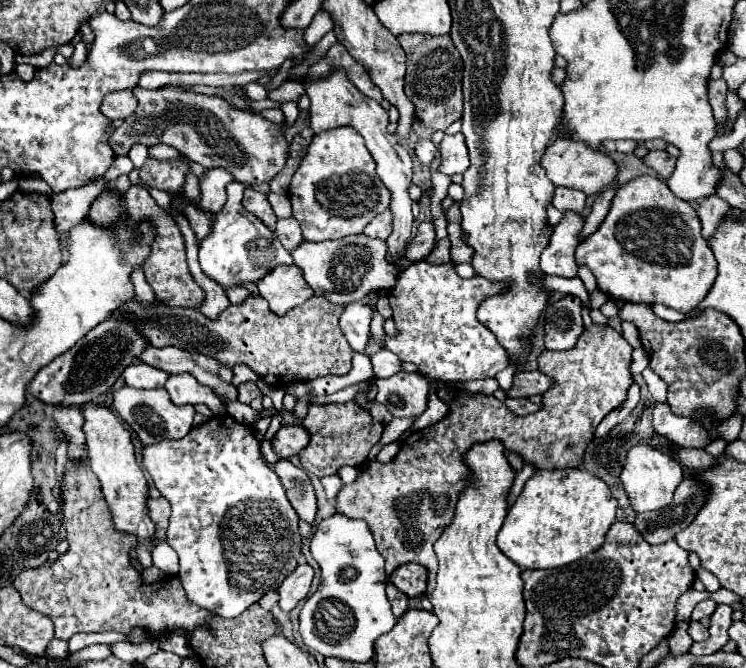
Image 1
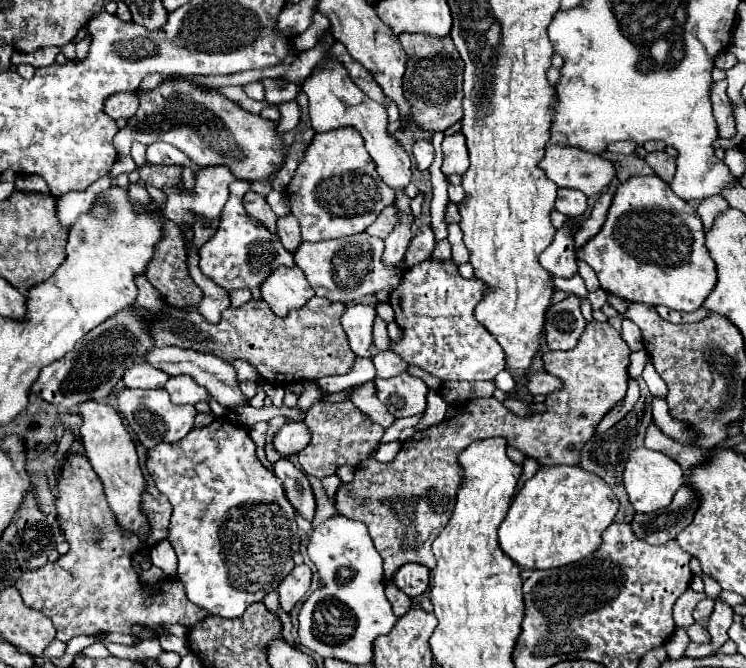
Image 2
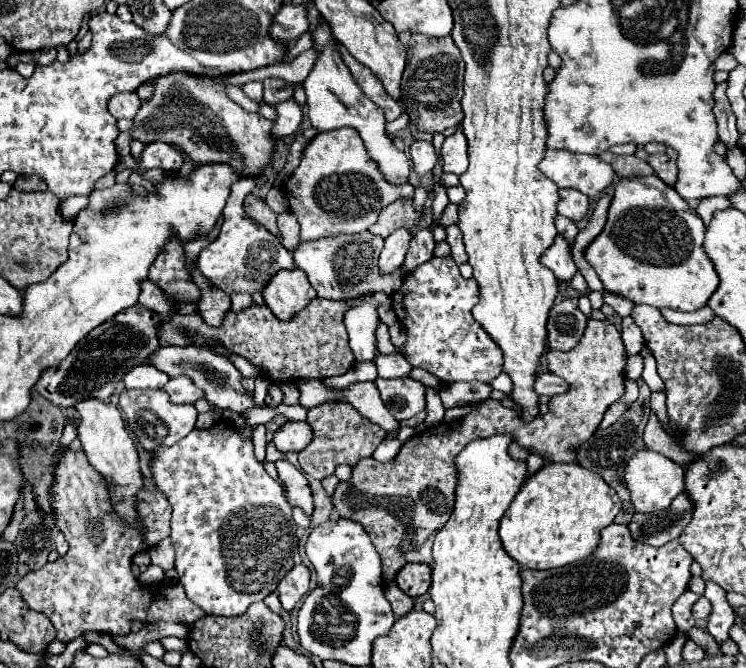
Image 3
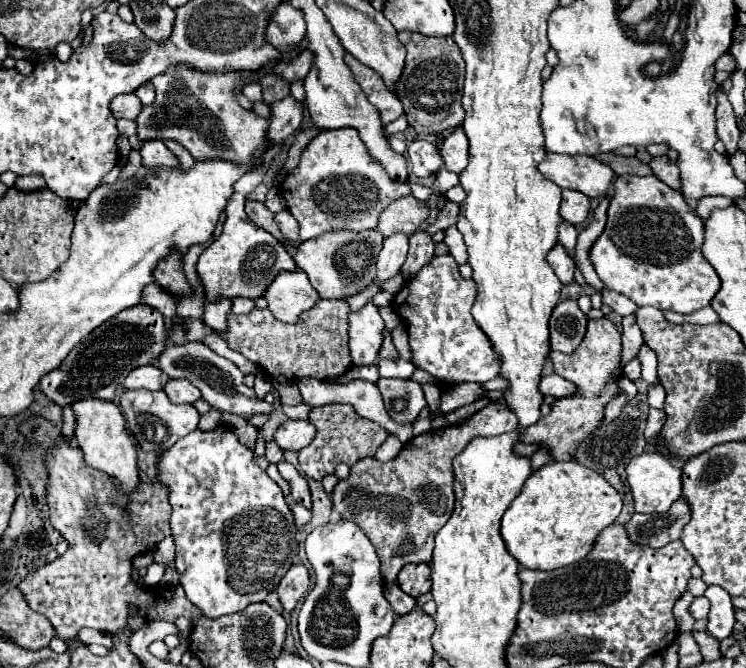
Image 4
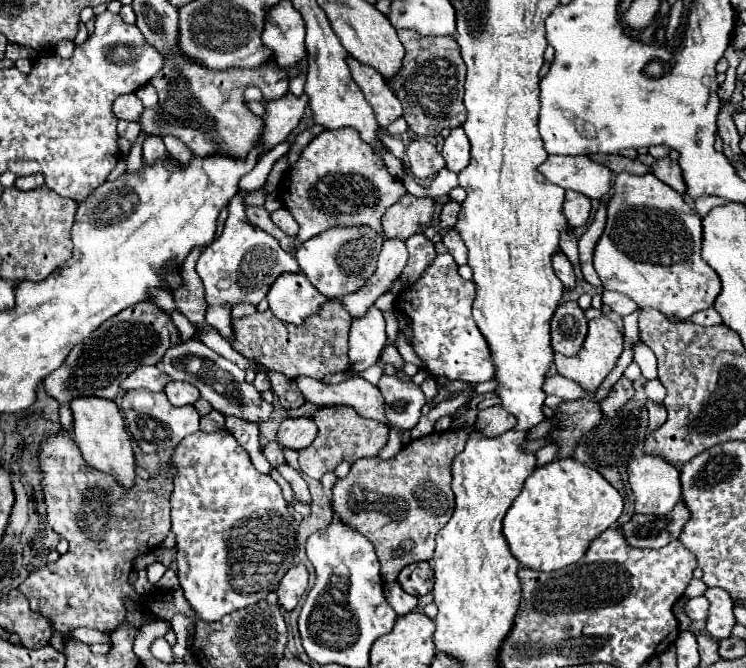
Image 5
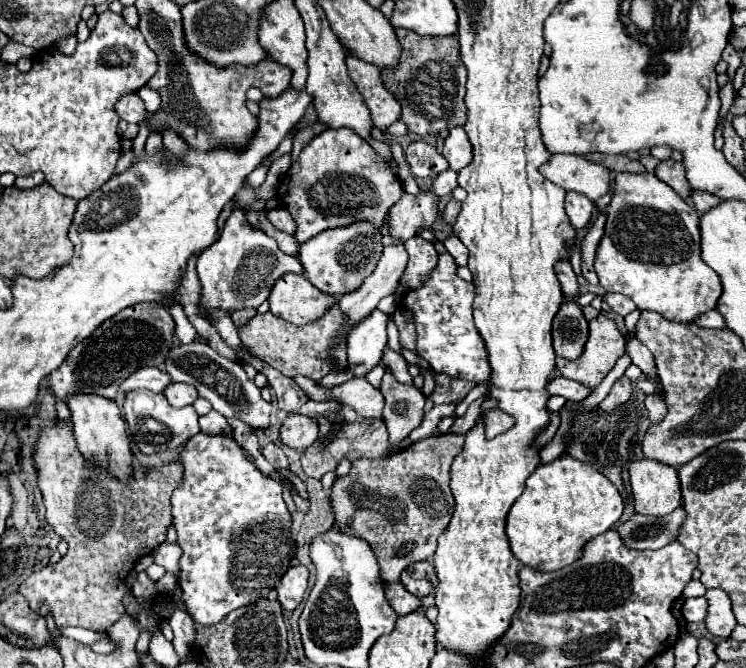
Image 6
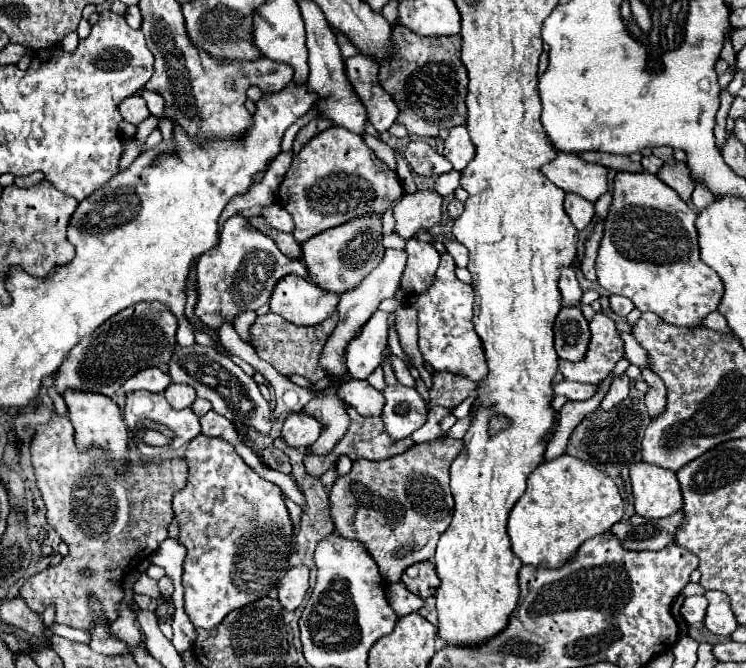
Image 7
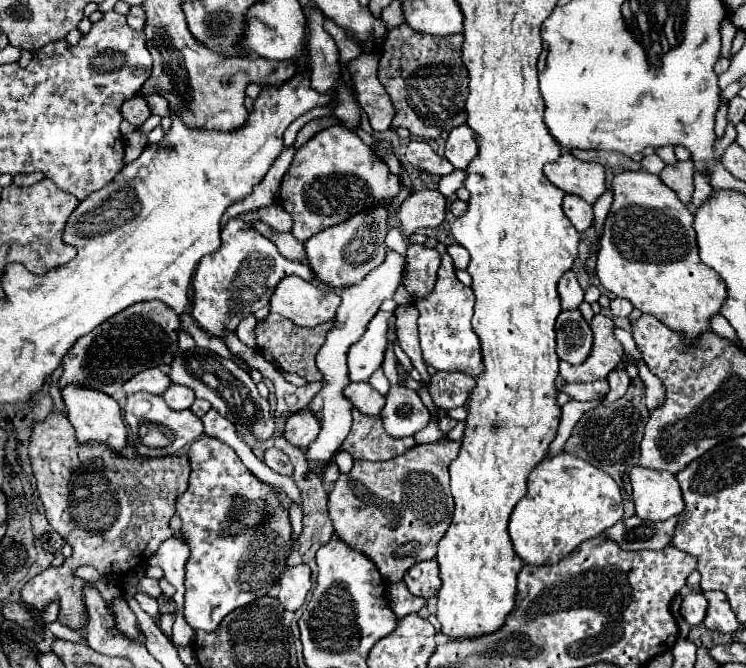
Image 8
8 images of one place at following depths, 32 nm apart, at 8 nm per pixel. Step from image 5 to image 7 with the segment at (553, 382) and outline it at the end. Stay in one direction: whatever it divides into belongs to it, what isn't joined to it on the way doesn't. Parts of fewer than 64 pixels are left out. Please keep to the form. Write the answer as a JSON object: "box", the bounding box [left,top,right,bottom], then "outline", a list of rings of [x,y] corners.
{"box":[554,380,600,400],"outline":[[[562,380],[554,384],[556,394],[564,394],[568,400],[588,400],[598,392],[600,384],[580,384],[580,382],[568,382]]]}

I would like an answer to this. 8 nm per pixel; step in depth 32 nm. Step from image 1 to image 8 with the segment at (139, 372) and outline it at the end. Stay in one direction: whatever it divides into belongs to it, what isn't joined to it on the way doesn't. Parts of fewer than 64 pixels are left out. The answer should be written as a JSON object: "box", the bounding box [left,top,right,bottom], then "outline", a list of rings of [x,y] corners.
{"box":[122,368,170,394],"outline":[[[150,368],[150,370],[144,370],[140,374],[136,374],[134,378],[130,378],[122,390],[126,394],[136,394],[136,392],[150,392],[150,394],[164,394],[170,386],[170,378],[166,374],[162,374],[158,368]]]}

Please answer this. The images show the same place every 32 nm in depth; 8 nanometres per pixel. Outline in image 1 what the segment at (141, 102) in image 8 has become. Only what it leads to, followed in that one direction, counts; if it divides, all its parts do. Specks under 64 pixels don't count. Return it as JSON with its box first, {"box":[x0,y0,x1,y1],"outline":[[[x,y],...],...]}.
{"box":[100,90,138,120],"outline":[[[122,90],[122,92],[112,92],[110,96],[106,96],[100,110],[110,120],[118,120],[118,118],[132,116],[132,112],[136,110],[136,104],[138,104],[136,96],[130,90]]]}

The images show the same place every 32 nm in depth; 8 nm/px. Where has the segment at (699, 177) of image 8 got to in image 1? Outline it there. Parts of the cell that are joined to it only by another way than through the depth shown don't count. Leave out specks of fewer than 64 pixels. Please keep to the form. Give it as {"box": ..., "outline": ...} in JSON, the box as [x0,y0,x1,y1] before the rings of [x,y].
{"box":[698,196,730,238],"outline":[[[710,196],[710,198],[706,198],[706,200],[698,206],[698,216],[700,216],[700,220],[702,220],[702,234],[704,234],[706,238],[712,236],[712,232],[716,230],[720,218],[722,218],[728,210],[730,210],[730,206],[728,206],[724,200],[720,200],[718,196]]]}

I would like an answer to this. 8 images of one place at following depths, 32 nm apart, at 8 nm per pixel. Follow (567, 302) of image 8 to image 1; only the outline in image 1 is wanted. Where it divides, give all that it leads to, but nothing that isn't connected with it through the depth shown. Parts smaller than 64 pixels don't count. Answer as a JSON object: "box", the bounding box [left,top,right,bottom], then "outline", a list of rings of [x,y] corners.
{"box":[540,212,584,278],"outline":[[[566,212],[562,222],[554,226],[554,234],[550,238],[550,244],[540,254],[540,268],[546,274],[562,276],[562,278],[574,278],[578,272],[574,250],[578,246],[578,232],[582,230],[584,218],[574,212]]]}

